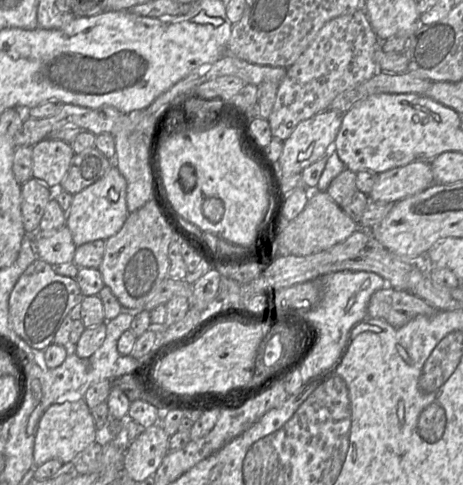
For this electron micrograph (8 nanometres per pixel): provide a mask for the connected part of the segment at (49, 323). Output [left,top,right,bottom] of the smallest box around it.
[9,258,84,351]

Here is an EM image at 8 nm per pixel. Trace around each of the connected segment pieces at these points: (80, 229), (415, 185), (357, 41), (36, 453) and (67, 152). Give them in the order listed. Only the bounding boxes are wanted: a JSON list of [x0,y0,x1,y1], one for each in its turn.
[[65,165,128,247],[368,162,434,203],[268,9,380,141],[33,399,97,467],[32,139,75,189]]

